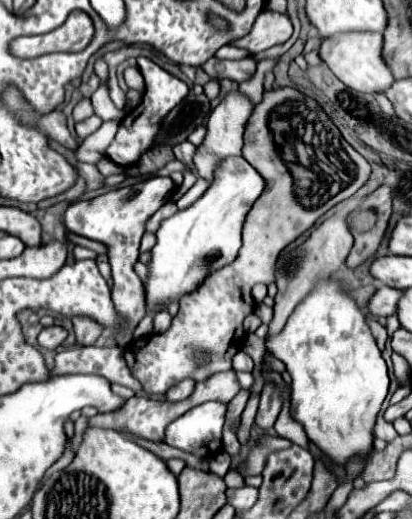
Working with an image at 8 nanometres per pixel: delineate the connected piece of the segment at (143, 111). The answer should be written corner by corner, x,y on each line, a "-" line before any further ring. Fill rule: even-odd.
139,56
137,58
137,66
145,78
145,94
143,94
143,100
141,104
127,112
127,116
121,120
119,128
117,130
117,136
115,140
107,146
105,154
119,166
131,166
133,162
139,160
139,156
153,144
153,138
159,130
159,124
161,120
167,116
169,110
173,110
185,96
187,96
187,84
179,78
175,78
173,74
169,74
167,70
163,70
161,66
157,66
155,62
151,62
149,58
145,56
-
129,138
129,146
127,146
127,140

